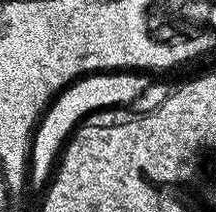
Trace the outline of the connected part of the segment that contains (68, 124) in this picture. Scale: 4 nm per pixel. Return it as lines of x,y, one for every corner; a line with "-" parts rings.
108,71
87,74
68,85
47,106
31,140
30,183
43,188
53,174
60,152
75,129
94,111
134,102
148,87
145,74
136,71

